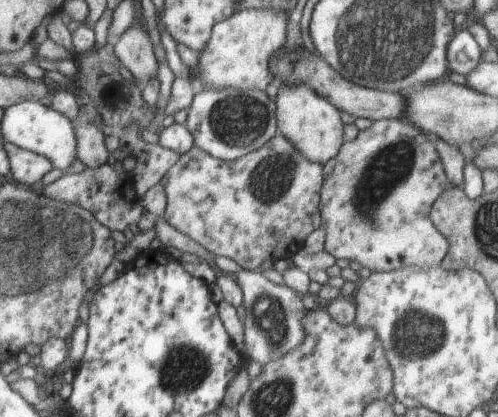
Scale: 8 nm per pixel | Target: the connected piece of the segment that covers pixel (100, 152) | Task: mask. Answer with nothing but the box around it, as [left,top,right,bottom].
[78,124,110,168]

